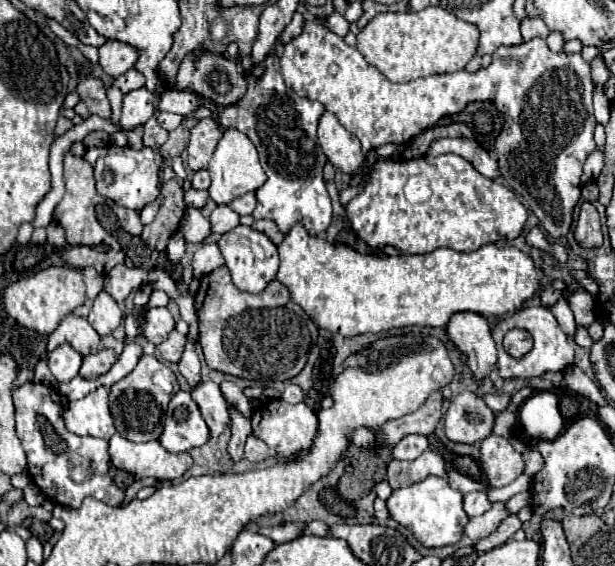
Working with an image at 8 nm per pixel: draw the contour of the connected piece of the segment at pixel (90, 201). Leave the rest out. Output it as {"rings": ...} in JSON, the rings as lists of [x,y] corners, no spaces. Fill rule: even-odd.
{"rings":[[[65,152],[65,184],[67,184],[67,192],[63,196],[63,202],[59,206],[55,206],[55,220],[63,226],[65,234],[67,234],[67,244],[71,246],[101,246],[105,244],[107,250],[107,270],[109,272],[115,264],[123,262],[123,250],[117,242],[117,238],[113,238],[109,232],[105,232],[105,228],[99,224],[99,220],[95,218],[95,206],[99,202],[103,202],[105,198],[99,196],[99,192],[95,190],[95,180],[93,180],[93,166],[89,166],[89,162],[81,156],[75,156],[71,152]]]}

